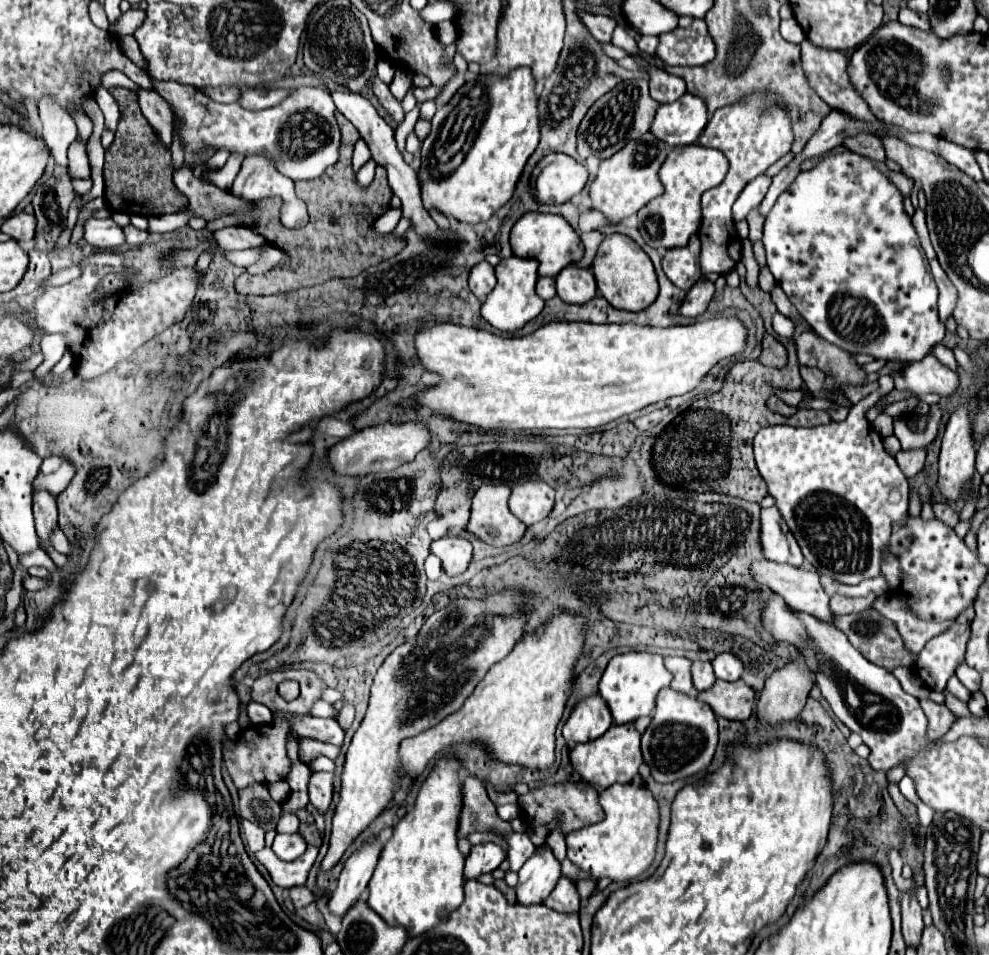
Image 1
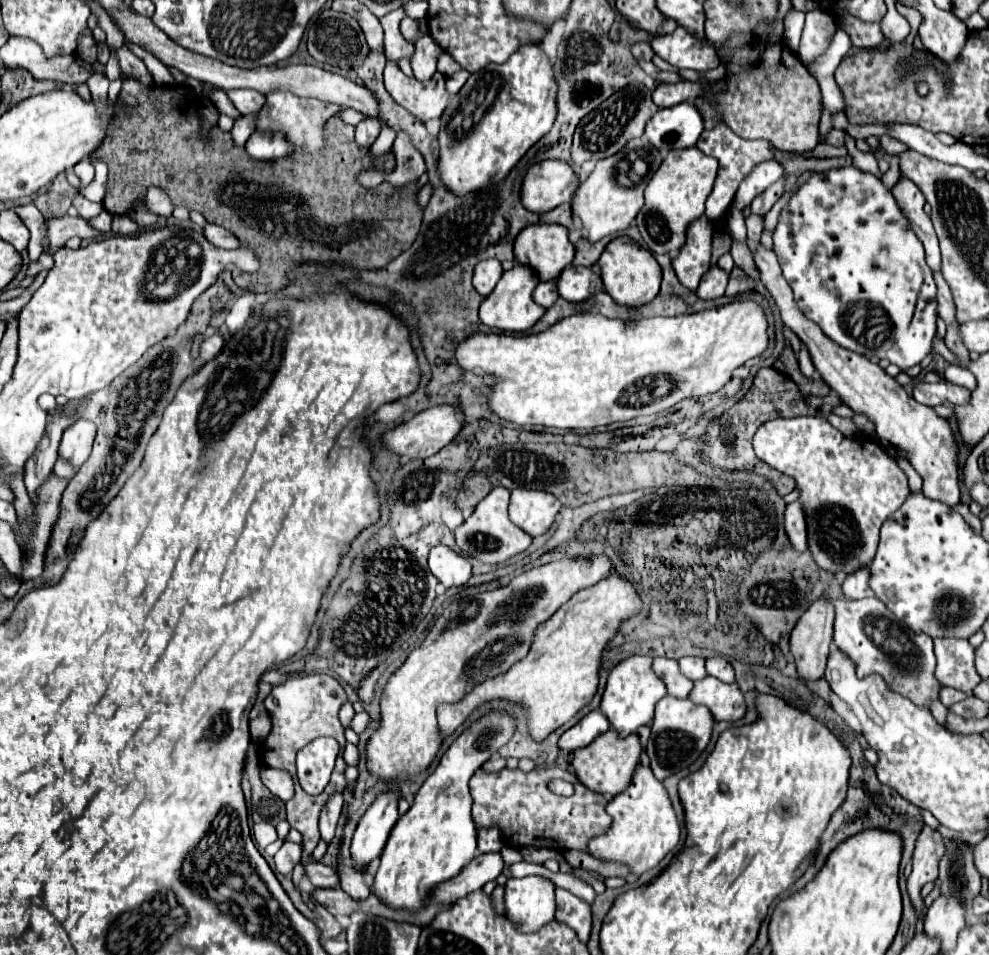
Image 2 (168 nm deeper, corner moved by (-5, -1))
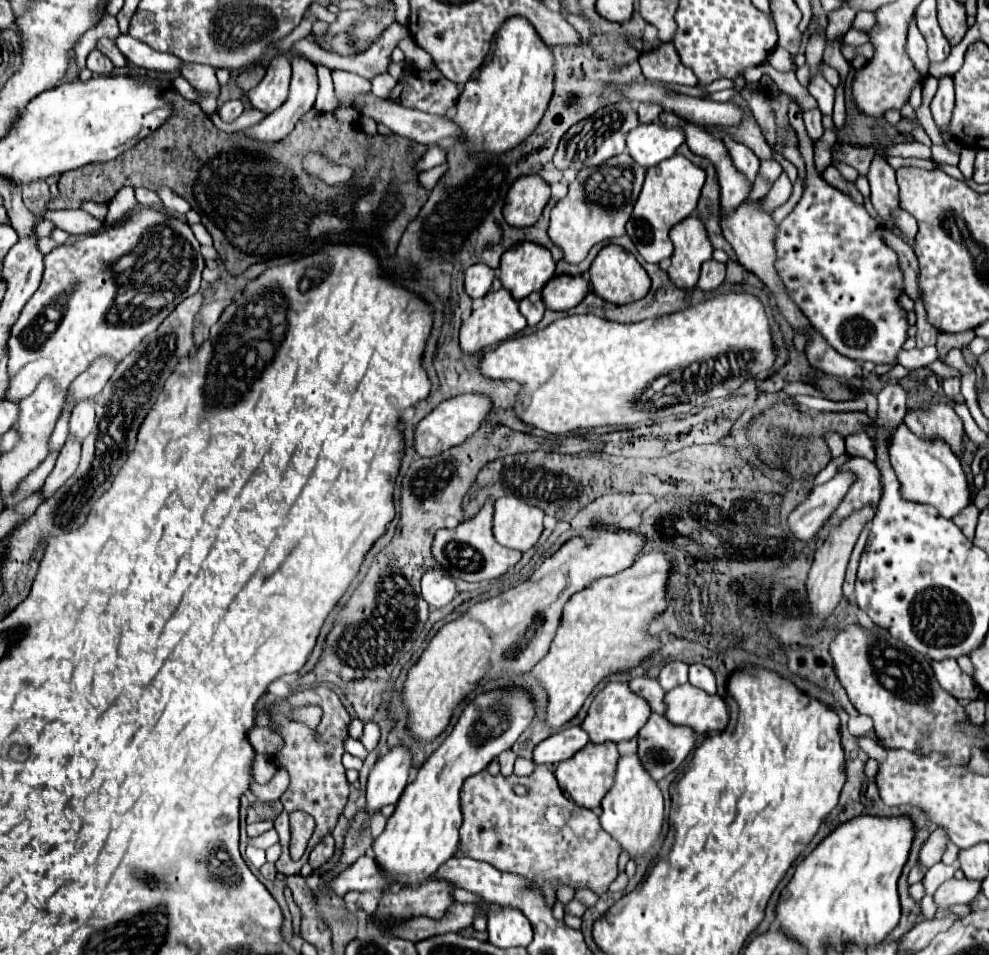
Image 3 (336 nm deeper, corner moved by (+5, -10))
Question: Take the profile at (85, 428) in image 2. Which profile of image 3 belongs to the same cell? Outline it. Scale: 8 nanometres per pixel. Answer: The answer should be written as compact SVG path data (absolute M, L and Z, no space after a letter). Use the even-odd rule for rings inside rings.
M86 398L78 402L72 410L70 418L70 436L76 440L84 440L92 428L96 426L96 416L94 416L94 398Z

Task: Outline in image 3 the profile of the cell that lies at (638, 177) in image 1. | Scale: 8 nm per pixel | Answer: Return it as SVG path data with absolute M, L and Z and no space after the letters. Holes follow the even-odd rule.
M626 152L606 160L598 168L584 168L578 172L576 180L568 188L568 194L552 208L548 228L552 244L564 252L564 260L568 264L582 262L594 244L626 234L624 226L630 220L644 174L646 168L638 166Z

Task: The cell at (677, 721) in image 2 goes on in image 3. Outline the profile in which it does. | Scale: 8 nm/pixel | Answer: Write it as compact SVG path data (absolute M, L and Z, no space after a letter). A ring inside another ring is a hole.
M652 714L638 734L638 756L656 782L674 772L692 748L694 730L674 726L660 714Z

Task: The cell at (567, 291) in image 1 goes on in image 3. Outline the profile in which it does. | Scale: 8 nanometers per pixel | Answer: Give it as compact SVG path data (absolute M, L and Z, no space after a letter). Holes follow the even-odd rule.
M554 276L542 288L542 302L548 310L570 310L582 302L590 292L588 282L582 276Z

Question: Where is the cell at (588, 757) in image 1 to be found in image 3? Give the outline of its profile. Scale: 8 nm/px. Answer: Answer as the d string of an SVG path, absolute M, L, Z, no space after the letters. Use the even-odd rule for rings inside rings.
M602 742L602 744L586 744L578 754L574 754L574 758L568 758L566 762L560 762L556 766L556 780L560 784L560 790L574 800L578 806L584 808L598 808L602 798L606 796L606 792L610 790L610 786L614 784L614 770L616 770L616 762L618 762L620 754L616 750L614 742Z

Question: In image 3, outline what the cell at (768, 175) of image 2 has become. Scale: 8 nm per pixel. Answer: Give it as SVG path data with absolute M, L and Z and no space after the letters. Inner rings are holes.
M724 136L722 140L724 140L724 146L730 150L730 156L732 156L732 160L734 160L734 166L736 166L740 172L744 172L748 180L754 182L754 178L756 178L756 174L758 174L758 166L760 166L756 154L754 154L748 146L736 142L736 140L730 138L730 136Z

